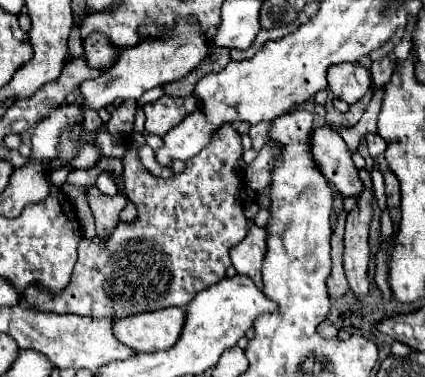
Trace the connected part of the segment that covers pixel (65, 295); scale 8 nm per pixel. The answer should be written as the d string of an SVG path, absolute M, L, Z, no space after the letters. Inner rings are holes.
M224 123L220 129L216 129L212 133L212 139L210 143L204 147L204 151L200 151L198 155L194 155L192 159L186 161L186 169L182 173L174 173L170 179L162 179L162 177L156 177L152 175L140 161L138 157L138 147L146 145L146 135L144 133L138 133L138 131L132 131L126 139L126 153L122 157L122 163L124 163L124 171L120 175L120 179L124 181L124 191L126 195L136 203L136 209L138 209L138 217L132 221L132 223L124 223L124 221L118 221L118 225L114 227L112 235L108 237L82 237L82 241L78 243L78 263L72 271L72 279L70 283L62 289L62 291L56 291L56 295L52 291L48 291L46 287L40 287L38 283L30 283L30 287L26 287L24 291L24 301L32 307L32 309L38 309L38 311L58 311L58 313L76 313L76 315L82 315L82 317L110 317L110 319L120 319L120 317L130 317L130 315L136 315L136 313L146 313L146 311L156 311L156 309L164 309L164 307L186 307L198 291L210 287L212 283L220 281L224 275L226 275L226 269L230 265L230 257L228 257L228 251L230 247L238 245L246 233L248 233L248 219L244 215L244 205L242 205L242 199L240 199L240 191L244 189L244 173L238 169L238 159L242 157L244 153L244 147L242 147L242 137L236 133L236 129L230 125L230 123ZM146 229L146 235L140 235L140 231Z

